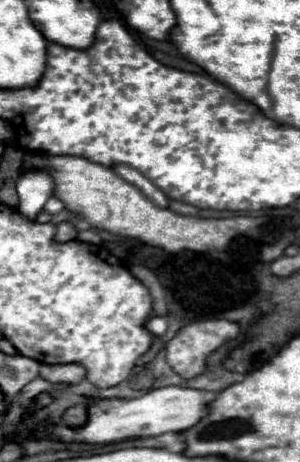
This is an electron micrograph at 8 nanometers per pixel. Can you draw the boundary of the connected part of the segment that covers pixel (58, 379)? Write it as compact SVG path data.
M41 364L41 372L39 372L45 380L49 380L51 384L79 384L85 374L87 368L83 364Z

